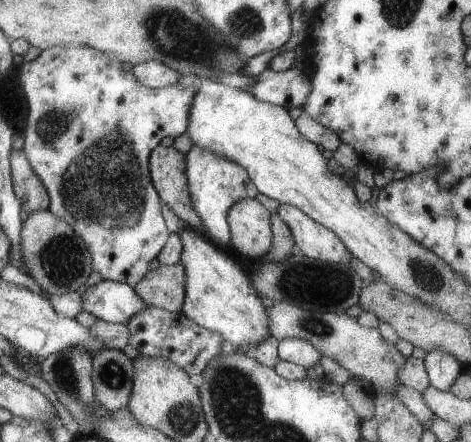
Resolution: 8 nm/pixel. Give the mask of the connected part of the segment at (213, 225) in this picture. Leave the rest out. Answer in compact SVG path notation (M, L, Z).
M192 147L185 157L187 187L191 193L193 209L199 213L203 225L200 232L207 237L213 245L226 246L231 241L231 233L227 220L229 209L239 203L241 199L257 199L258 191L247 175L247 171L223 155L215 155L209 149Z

